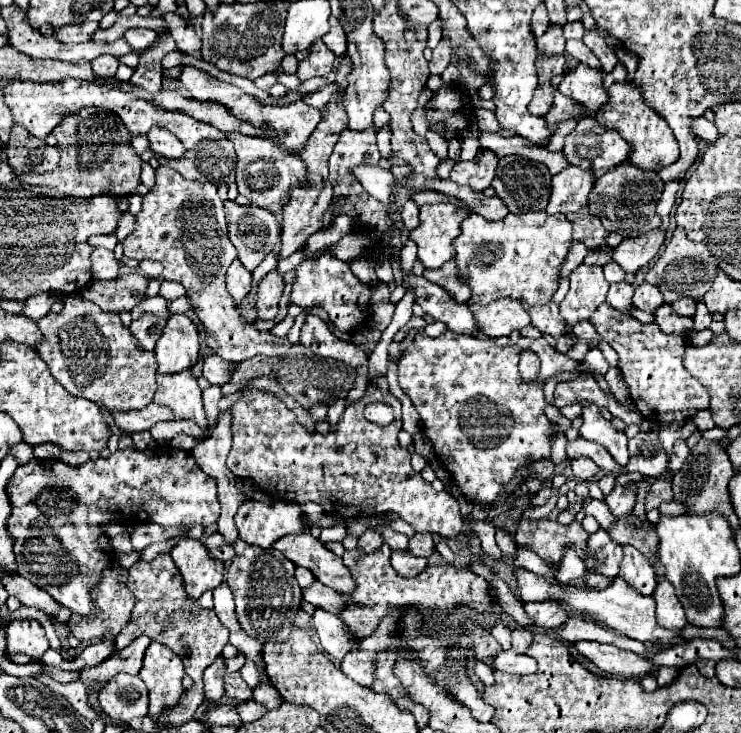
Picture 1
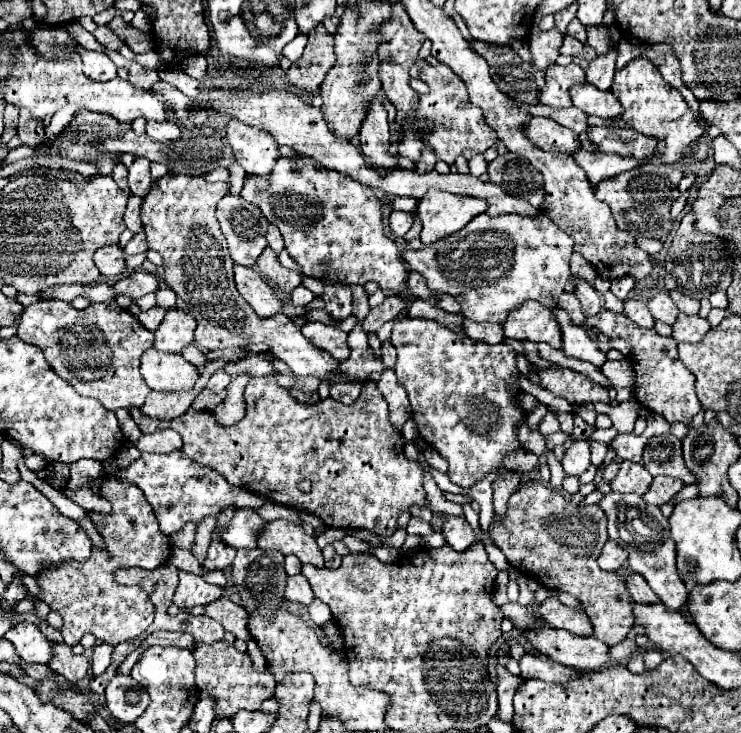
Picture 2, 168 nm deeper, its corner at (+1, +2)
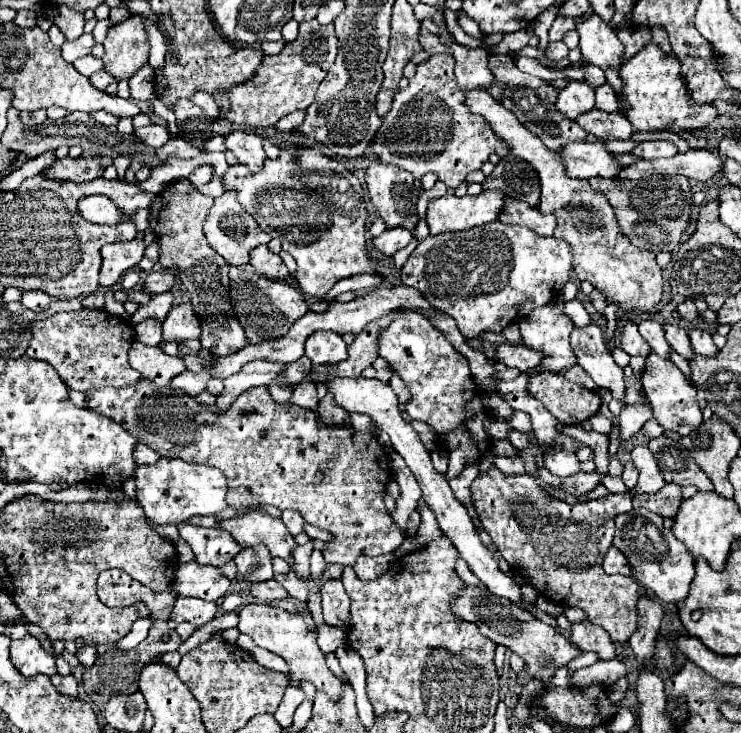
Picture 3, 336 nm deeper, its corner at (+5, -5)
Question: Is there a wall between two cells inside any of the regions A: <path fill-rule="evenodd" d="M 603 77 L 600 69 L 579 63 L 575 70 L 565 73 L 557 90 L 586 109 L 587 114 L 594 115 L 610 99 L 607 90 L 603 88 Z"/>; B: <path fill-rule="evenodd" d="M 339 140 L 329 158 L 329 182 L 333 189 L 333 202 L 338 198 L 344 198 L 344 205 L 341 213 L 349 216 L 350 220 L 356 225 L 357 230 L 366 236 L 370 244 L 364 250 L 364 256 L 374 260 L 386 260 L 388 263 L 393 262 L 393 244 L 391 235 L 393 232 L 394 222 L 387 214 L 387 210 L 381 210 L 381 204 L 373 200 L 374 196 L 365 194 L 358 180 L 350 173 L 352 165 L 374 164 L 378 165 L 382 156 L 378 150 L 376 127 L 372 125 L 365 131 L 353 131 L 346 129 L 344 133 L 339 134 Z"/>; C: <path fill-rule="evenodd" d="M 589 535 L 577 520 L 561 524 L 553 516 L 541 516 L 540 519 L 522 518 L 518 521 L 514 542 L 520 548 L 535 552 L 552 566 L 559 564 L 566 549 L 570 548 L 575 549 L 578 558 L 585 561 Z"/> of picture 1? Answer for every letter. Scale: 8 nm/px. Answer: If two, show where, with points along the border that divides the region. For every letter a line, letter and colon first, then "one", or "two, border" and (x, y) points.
A: one
B: one
C: one

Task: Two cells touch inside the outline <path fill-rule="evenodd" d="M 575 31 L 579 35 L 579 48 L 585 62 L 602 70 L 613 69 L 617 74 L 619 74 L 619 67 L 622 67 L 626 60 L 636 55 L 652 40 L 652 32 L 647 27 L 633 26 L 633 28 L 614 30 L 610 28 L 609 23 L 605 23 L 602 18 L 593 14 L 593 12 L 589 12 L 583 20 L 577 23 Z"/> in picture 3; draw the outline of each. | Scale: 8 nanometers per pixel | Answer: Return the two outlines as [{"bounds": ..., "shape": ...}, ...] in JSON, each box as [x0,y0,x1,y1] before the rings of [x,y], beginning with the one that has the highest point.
[{"bounds":[577,12,626,74],"shape":[[[589,12],[577,23],[582,58],[599,69],[613,69],[619,74],[619,67],[626,62],[624,44],[618,38],[617,30],[611,29],[598,15]]]},{"bounds":[617,27,652,60],"shape":[[[647,27],[619,28],[617,35],[621,39],[621,43],[624,44],[625,59],[627,60],[652,40],[652,32]]]}]

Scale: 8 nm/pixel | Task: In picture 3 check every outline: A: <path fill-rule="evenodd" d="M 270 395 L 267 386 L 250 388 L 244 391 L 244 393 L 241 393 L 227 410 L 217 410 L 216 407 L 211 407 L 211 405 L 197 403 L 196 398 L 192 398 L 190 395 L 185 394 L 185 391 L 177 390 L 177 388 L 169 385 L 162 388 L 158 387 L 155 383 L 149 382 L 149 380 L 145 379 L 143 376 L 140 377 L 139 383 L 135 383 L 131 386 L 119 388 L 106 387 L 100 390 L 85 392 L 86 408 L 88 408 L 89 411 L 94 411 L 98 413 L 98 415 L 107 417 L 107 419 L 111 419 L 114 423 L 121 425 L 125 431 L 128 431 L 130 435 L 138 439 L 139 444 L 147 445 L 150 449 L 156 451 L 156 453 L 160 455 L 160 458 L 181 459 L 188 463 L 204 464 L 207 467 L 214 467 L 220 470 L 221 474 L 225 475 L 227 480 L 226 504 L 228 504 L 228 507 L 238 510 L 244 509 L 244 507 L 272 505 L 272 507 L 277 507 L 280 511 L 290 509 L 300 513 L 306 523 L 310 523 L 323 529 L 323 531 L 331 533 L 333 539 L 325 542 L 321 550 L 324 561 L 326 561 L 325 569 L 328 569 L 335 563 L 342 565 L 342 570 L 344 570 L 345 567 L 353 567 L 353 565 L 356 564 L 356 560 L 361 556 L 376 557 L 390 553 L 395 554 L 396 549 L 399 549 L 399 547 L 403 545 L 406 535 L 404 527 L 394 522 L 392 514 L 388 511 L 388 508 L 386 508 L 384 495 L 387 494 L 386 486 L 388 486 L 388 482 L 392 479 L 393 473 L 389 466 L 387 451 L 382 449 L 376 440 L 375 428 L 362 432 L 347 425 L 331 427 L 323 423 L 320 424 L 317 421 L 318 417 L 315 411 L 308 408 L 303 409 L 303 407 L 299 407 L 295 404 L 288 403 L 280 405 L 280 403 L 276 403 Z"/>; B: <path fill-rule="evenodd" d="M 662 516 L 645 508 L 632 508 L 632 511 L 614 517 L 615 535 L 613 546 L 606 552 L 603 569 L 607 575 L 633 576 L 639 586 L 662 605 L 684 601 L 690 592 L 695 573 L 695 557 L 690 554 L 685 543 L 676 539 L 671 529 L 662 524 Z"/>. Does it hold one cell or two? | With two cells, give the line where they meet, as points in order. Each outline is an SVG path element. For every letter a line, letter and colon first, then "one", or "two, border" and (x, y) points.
A: one
B: two, border (613, 546), (617, 547), (626, 556), (633, 575)

